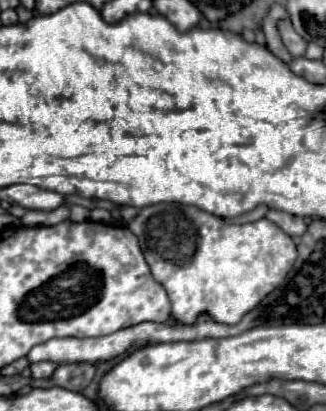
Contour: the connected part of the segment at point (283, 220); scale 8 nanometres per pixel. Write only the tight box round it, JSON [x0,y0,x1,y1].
[266,209,306,237]

